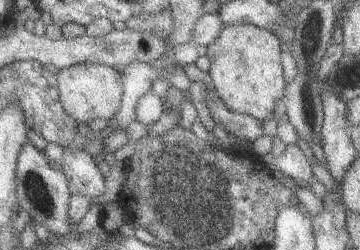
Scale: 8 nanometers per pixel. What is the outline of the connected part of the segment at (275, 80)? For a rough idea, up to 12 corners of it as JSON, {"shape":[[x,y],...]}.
{"shape":[[225,25],[206,48],[229,110],[264,121],[287,82],[281,40]]}

